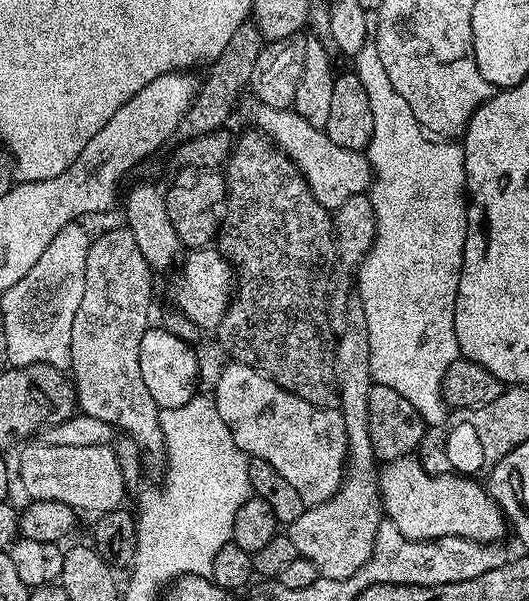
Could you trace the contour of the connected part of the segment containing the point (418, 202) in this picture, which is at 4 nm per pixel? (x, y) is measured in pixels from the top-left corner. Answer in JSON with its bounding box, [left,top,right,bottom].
[352,40,468,428]

